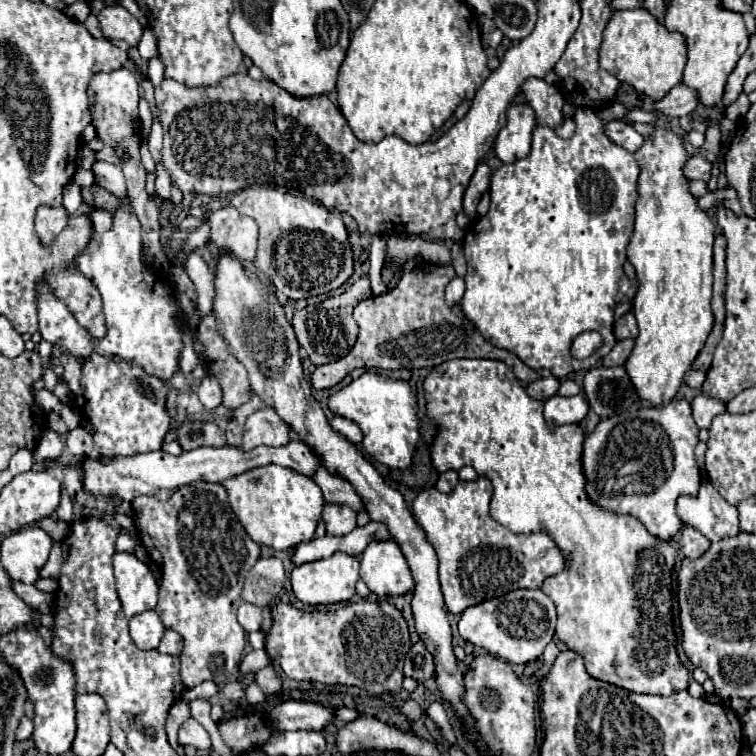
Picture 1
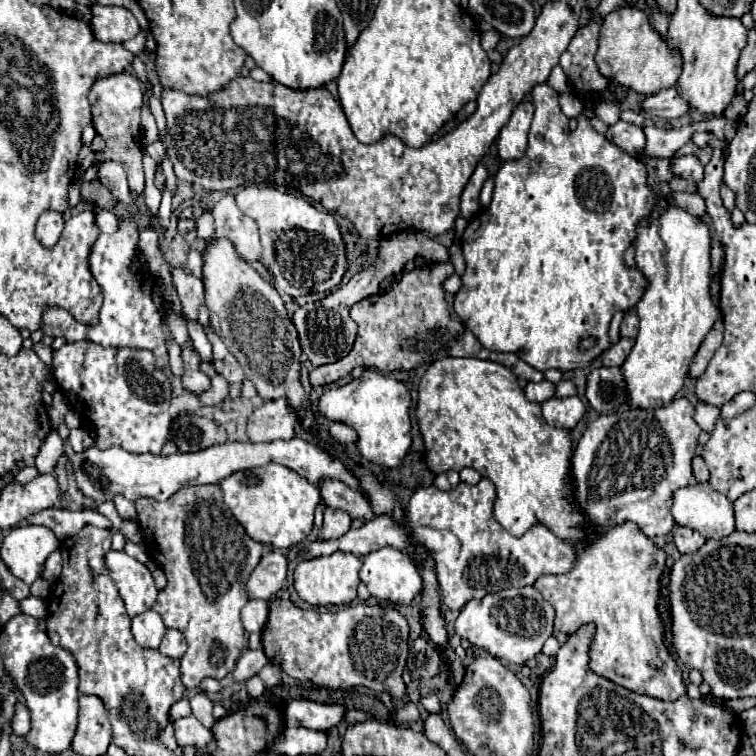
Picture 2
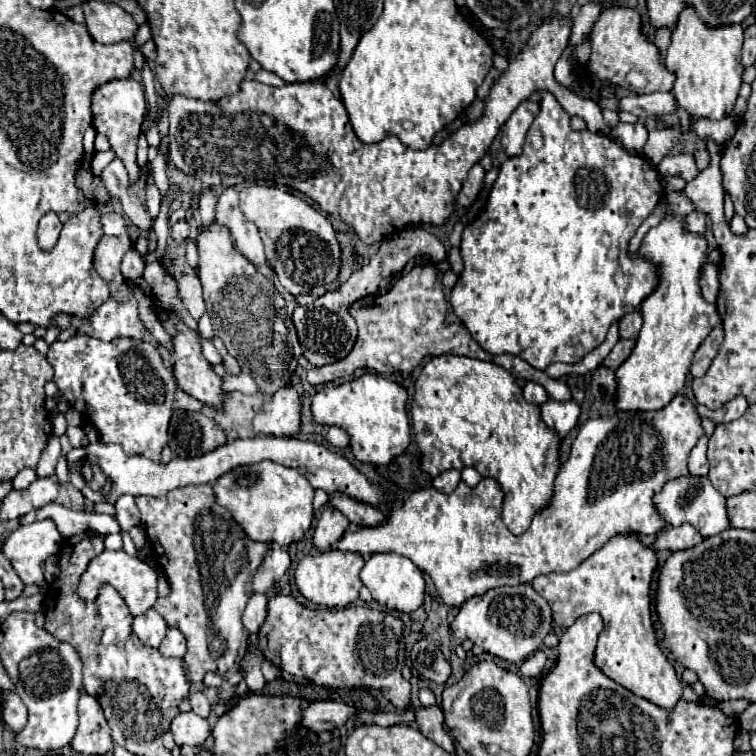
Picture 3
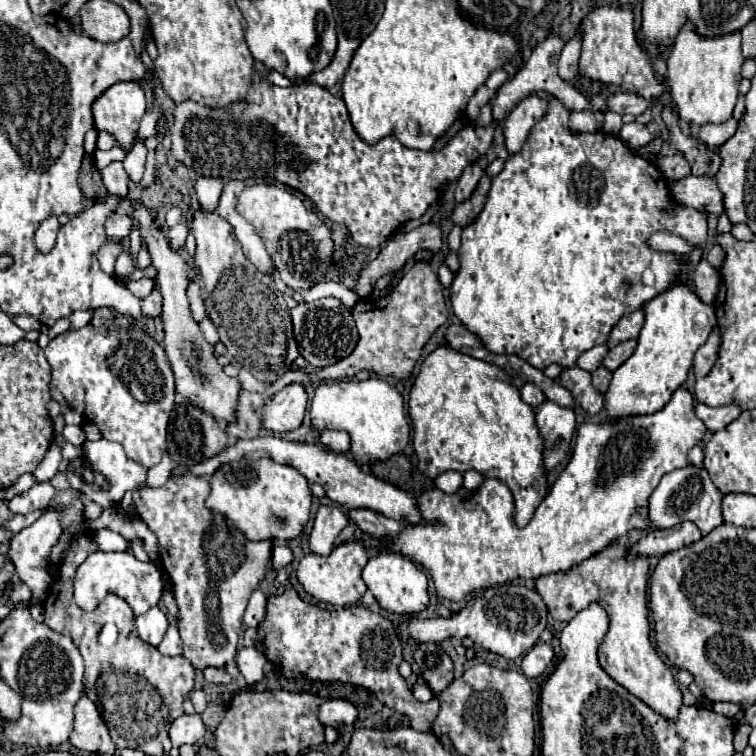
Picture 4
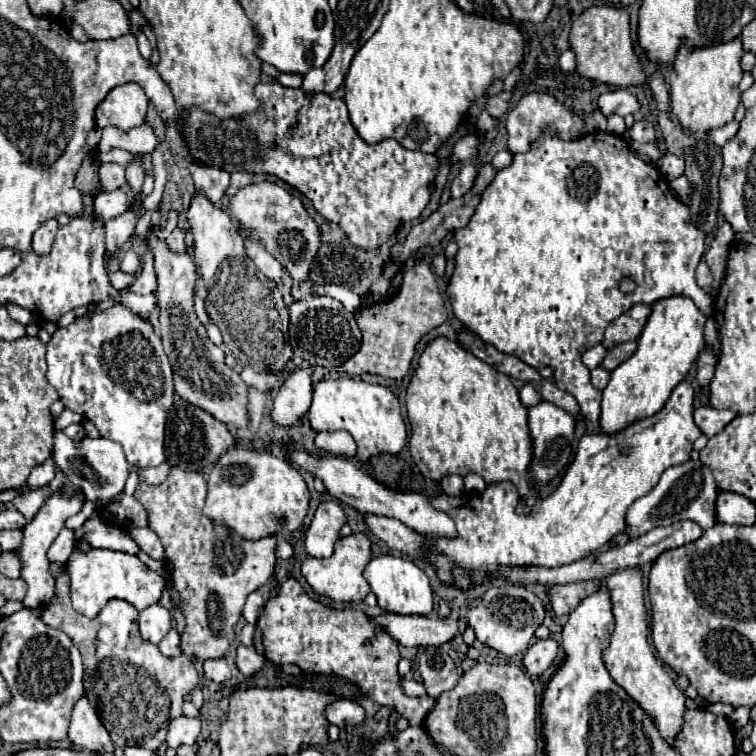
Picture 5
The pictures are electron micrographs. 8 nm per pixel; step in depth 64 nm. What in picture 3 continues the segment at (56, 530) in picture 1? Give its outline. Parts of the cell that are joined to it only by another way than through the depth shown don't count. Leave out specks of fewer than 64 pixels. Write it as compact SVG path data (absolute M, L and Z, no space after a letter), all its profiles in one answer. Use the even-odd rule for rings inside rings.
M52 502L38 512L26 514L24 518L20 518L20 524L32 524L36 520L46 520L46 518L56 524L58 532L64 538L82 534L84 530L96 530L100 534L120 532L116 518L112 518L108 514L98 514L98 512L88 512L88 510L70 510L58 502Z

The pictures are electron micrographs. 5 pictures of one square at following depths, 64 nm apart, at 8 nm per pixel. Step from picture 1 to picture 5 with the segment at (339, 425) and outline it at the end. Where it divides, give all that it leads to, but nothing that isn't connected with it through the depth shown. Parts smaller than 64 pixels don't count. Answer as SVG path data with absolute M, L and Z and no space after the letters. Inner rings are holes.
M338 430L338 432L318 432L316 446L326 450L328 454L340 454L340 456L346 456L346 458L352 458L356 454L356 442L344 430Z

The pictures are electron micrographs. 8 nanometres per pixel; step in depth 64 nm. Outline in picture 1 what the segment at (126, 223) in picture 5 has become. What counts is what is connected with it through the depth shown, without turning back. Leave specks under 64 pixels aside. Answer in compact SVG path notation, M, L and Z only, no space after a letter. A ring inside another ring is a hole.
M96 208L96 210L92 210L88 216L90 216L92 226L96 226L96 232L110 230L110 226L112 226L112 214L110 214L110 212Z

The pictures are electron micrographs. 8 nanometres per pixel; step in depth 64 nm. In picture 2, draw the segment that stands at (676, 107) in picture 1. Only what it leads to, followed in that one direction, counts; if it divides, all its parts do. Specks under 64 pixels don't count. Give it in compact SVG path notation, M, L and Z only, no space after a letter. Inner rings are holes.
M668 88L662 90L660 94L648 96L644 100L644 112L648 116L658 116L666 120L676 120L682 118L690 110L690 104L678 94L678 88Z

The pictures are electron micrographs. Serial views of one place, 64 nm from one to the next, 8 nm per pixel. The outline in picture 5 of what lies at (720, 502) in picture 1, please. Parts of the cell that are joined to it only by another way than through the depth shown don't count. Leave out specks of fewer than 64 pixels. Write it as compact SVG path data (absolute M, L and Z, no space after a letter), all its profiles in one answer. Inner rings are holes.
M688 460L686 464L672 466L662 474L660 482L654 486L652 492L648 492L644 498L638 498L628 508L626 534L630 538L638 538L638 534L646 534L656 526L672 526L682 520L692 520L702 530L708 530L716 524L716 498L718 486L712 478L712 472L702 462Z

